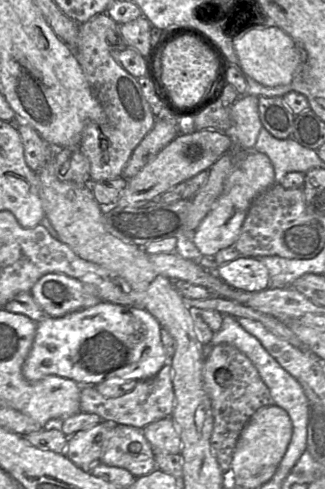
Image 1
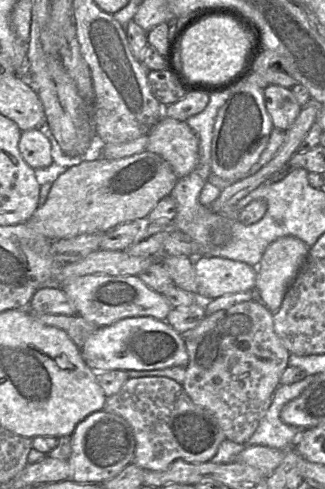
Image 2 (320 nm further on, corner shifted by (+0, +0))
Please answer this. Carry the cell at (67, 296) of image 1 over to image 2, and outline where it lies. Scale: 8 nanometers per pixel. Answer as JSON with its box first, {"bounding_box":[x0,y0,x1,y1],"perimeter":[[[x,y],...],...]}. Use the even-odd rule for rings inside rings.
{"bounding_box":[62,274,173,327],"perimeter":[[[90,274],[72,279],[62,287],[76,307],[77,315],[98,327],[131,317],[153,317],[165,321],[173,309],[161,294],[146,286],[138,276]]]}

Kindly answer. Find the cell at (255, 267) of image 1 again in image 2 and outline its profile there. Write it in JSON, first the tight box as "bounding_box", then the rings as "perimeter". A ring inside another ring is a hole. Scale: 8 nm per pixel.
{"bounding_box":[193,256,256,301],"perimeter":[[[202,256],[194,258],[193,266],[201,301],[256,290],[256,268],[244,262]]]}

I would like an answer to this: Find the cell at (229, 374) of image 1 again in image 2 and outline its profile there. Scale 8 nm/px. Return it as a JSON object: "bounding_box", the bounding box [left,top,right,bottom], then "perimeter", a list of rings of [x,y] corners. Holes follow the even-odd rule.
{"bounding_box":[181,300,290,444],"perimeter":[[[255,300],[237,303],[205,316],[197,327],[182,336],[189,357],[181,384],[184,391],[194,404],[215,417],[226,440],[237,444],[245,443],[265,416],[274,392],[280,385],[281,375],[288,367],[290,353],[274,330],[273,312]]]}

